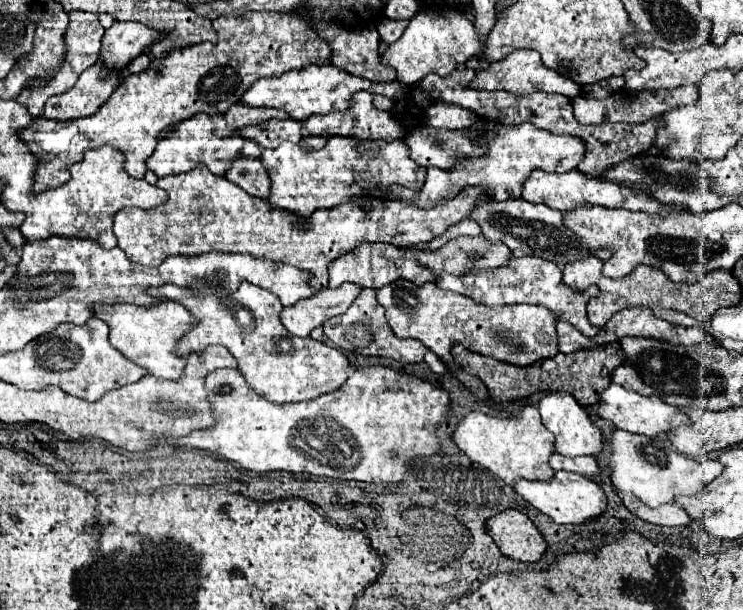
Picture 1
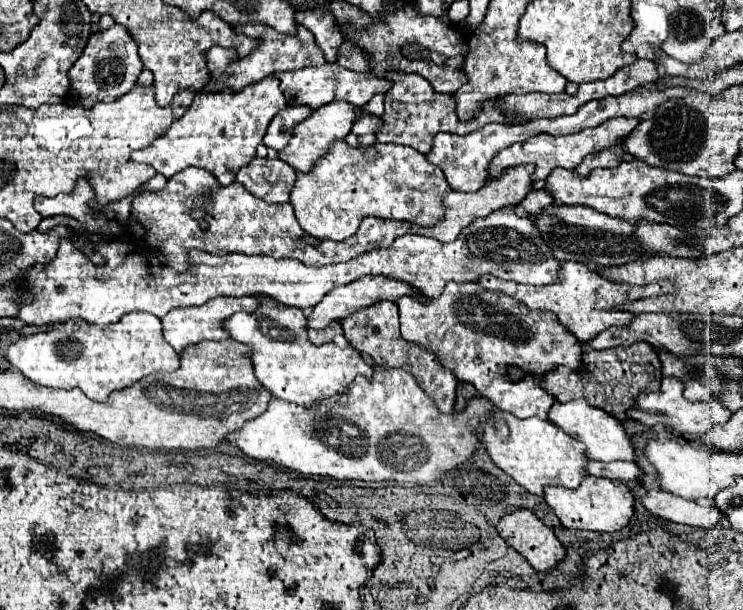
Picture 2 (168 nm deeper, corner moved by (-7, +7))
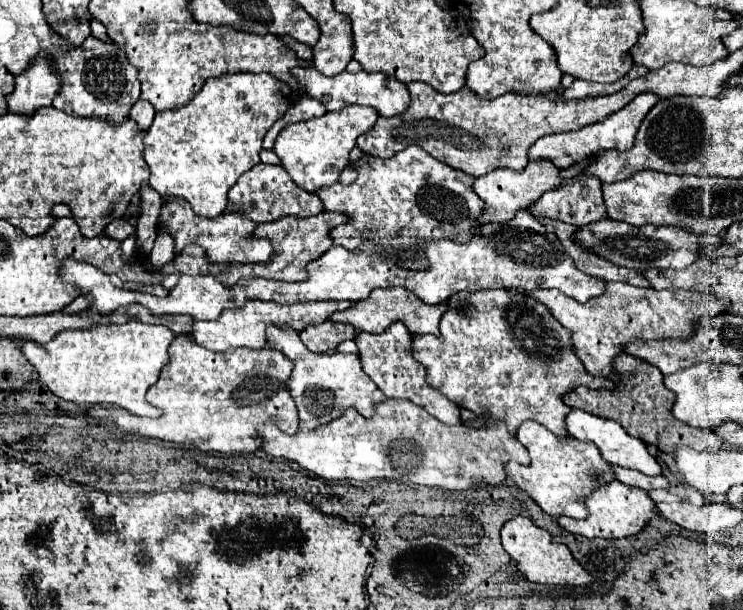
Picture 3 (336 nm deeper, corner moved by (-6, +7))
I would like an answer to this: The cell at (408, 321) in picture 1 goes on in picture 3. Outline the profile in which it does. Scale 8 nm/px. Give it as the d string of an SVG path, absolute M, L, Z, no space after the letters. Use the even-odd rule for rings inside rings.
M477 290L477 292L457 292L447 302L447 310L441 318L439 330L441 336L419 336L413 334L413 358L427 368L427 382L453 400L457 406L467 408L475 414L489 412L491 418L503 418L511 430L517 432L517 426L525 420L535 420L545 424L553 434L567 436L565 416L569 414L569 406L565 406L559 396L575 390L577 386L587 388L613 388L609 378L593 376L583 366L581 360L573 354L573 346L569 346L569 334L559 322L549 318L545 306L525 298L523 292L517 290Z

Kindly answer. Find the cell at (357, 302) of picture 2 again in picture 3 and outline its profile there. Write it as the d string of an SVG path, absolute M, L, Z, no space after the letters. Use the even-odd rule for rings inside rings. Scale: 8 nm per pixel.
M381 288L381 290L373 290L369 294L369 298L353 302L351 308L347 308L343 312L333 312L329 320L351 324L353 328L365 330L365 332L381 332L389 324L401 320L413 334L439 334L439 320L443 316L443 312L445 312L445 304L429 306L405 288Z

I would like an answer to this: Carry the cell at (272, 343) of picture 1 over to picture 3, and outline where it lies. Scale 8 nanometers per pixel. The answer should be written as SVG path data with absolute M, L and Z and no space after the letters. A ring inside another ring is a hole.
M267 326L267 344L277 348L283 356L287 356L293 362L293 374L287 380L287 388L297 404L299 418L305 428L327 424L333 418L339 418L349 406L355 406L357 412L363 416L371 416L375 402L385 400L385 394L361 370L357 354L315 354L303 346L297 330L293 330L291 326Z

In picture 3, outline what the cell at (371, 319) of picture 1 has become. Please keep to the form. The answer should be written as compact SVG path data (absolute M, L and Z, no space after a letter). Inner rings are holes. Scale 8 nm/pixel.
M393 322L385 332L371 334L371 332L355 332L355 344L359 348L359 358L363 364L365 374L377 384L377 388L385 396L397 396L397 398L407 398L415 402L417 406L423 406L431 416L441 420L443 424L459 424L459 406L445 398L439 390L431 388L425 380L425 366L415 362L411 358L411 334L403 326L403 322Z

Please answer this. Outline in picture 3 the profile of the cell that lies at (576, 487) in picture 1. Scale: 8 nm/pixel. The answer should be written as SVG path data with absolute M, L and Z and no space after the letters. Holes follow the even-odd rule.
M617 480L595 488L589 496L583 498L583 502L585 502L585 508L589 510L589 516L585 520L559 516L557 522L569 532L583 534L589 538L625 538L625 536L637 534L655 516L655 504L645 490L625 486Z

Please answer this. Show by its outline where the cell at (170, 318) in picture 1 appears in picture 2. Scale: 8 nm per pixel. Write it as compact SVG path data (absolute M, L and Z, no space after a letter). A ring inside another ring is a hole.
M248 296L248 298L214 298L202 306L190 306L190 308L176 308L172 312L166 314L166 318L162 318L162 326L164 326L164 340L180 354L186 346L198 344L202 340L224 340L230 338L230 334L226 334L222 322L226 318L230 318L236 312L248 312L252 314L256 308L260 306L260 300L256 300L256 296Z

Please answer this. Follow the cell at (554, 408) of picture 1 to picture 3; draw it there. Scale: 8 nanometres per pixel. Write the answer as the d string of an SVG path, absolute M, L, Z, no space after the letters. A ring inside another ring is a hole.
M573 408L567 418L565 418L565 424L567 424L567 432L577 438L577 440L589 440L593 442L601 456L609 462L609 464L617 464L617 466L625 466L625 468L633 468L633 470L639 470L643 474L649 474L649 476L655 476L655 474L661 474L661 466L657 464L657 460L647 452L647 446L645 442L629 436L615 420L607 420L607 418L599 418L599 416L593 416L593 414L587 414L585 410L581 408Z

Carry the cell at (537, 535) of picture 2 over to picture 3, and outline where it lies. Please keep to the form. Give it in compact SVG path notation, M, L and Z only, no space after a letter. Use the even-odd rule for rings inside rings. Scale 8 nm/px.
M515 516L501 528L501 544L507 554L517 562L519 572L523 572L531 582L537 584L559 584L559 586L585 586L591 582L591 574L585 572L573 558L565 544L557 544L553 536L535 526L527 516Z

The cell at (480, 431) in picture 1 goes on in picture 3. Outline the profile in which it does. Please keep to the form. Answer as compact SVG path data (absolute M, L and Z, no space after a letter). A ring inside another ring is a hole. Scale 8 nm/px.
M525 420L519 426L517 438L529 450L531 462L529 466L523 466L519 462L507 462L507 478L515 486L525 490L541 506L541 510L551 516L565 514L571 518L587 518L587 510L581 504L583 496L591 494L597 486L615 480L613 474L609 474L609 464L601 458L597 446L593 446L591 442L583 442L573 436L559 438L543 424L537 424L533 420Z

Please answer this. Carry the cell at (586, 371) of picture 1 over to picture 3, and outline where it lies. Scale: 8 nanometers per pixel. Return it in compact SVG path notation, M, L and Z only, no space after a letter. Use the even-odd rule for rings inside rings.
M619 354L613 360L613 372L617 372L617 378L619 378L613 390L607 390L607 388L591 390L591 388L581 386L581 388L567 392L561 400L571 408L581 408L589 414L619 422L627 430L629 436L635 436L647 444L653 444L659 450L669 452L669 454L673 454L677 446L689 446L697 450L719 450L721 448L721 440L711 430L697 430L685 422L679 422L671 414L675 394L663 386L663 374L655 366L651 366L649 362L641 358Z

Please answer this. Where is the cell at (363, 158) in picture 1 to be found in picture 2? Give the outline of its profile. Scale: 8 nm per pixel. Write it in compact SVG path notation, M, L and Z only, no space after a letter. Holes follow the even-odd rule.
M344 140L334 142L330 152L316 162L312 172L300 174L296 178L296 184L290 194L290 202L296 210L296 218L302 226L302 230L310 236L322 238L322 240L334 240L342 242L350 238L362 218L376 216L376 218L390 218L390 220L408 220L418 226L434 226L442 220L442 198L452 188L448 186L442 170L430 162L426 162L426 156L410 146L398 146L398 144L374 144L368 148L350 148Z

